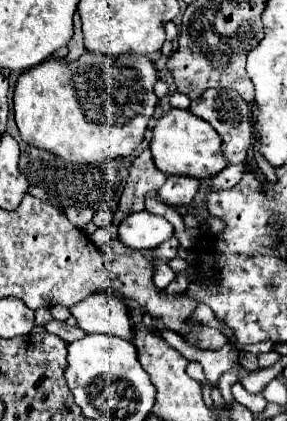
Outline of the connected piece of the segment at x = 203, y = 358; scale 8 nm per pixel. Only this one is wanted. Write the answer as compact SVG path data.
M154 318L154 324L160 331L166 341L172 345L177 351L179 351L189 361L198 361L202 367L204 367L204 373L206 373L206 379L208 379L208 385L204 387L204 399L208 405L212 405L212 399L210 399L210 385L218 381L218 377L222 373L226 373L228 369L232 369L235 363L239 359L239 351L227 343L218 350L201 350L190 346L179 334L165 327L157 318Z

